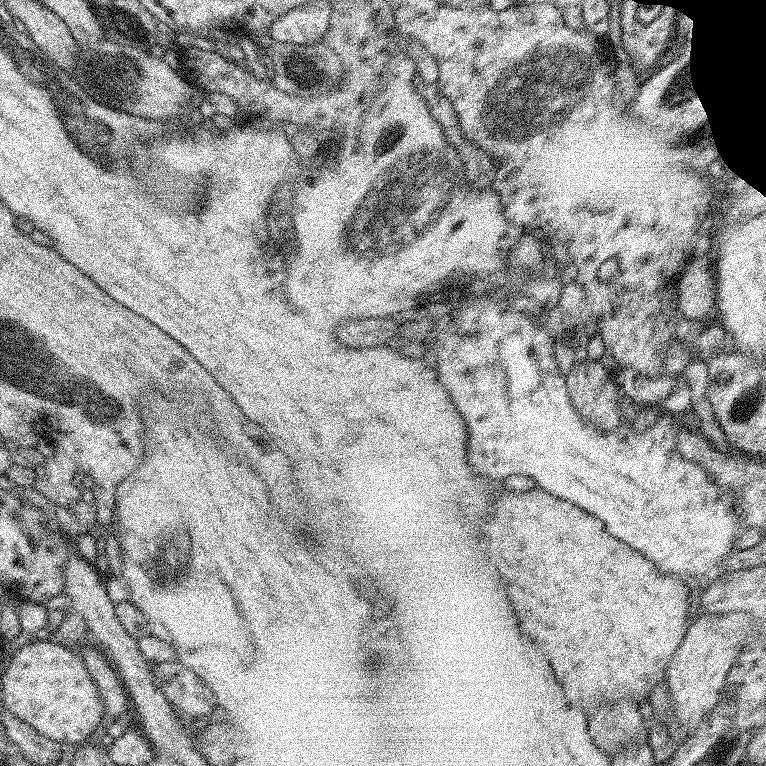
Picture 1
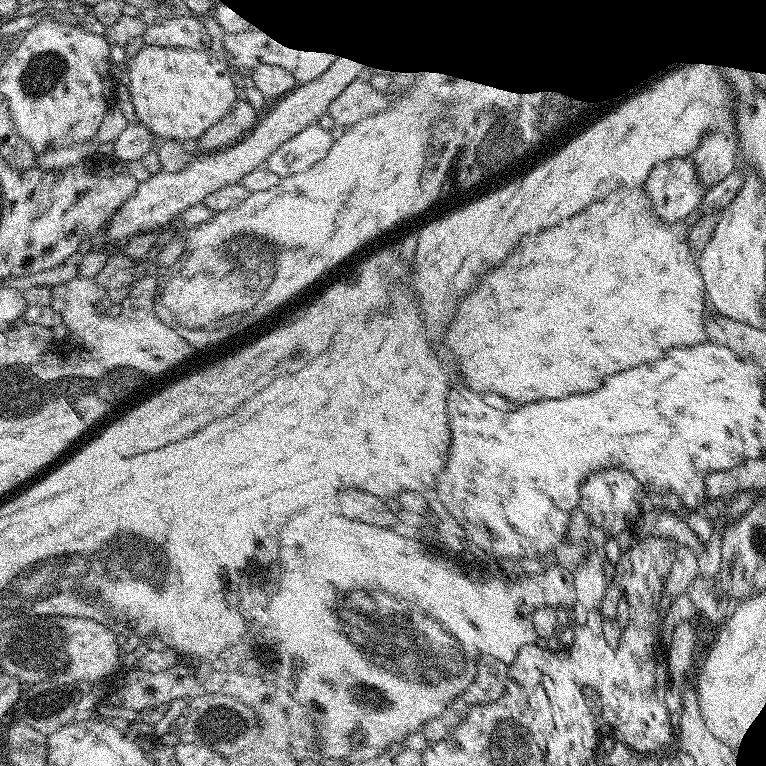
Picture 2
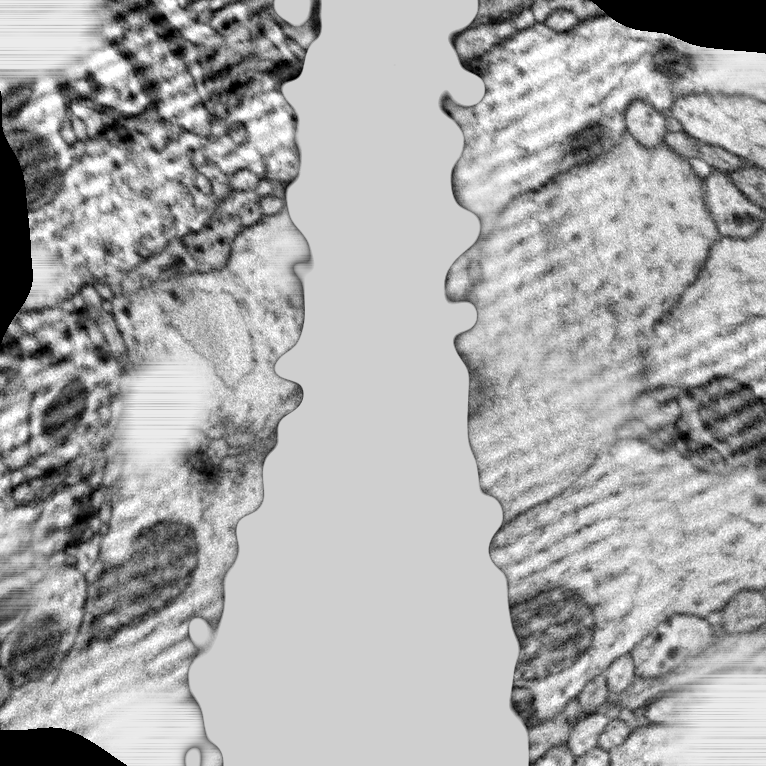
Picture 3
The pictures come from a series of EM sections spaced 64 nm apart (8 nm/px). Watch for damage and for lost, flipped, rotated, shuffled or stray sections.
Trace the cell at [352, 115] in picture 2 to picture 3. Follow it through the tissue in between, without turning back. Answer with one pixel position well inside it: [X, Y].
[748, 609]

